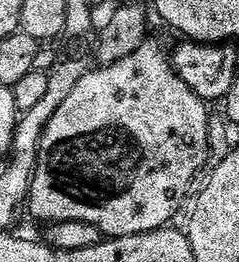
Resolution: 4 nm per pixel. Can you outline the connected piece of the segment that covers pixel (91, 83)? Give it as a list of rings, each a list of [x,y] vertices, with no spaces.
[[[155,37],[145,39],[142,46],[134,49],[134,53],[130,53],[130,57],[122,57],[122,61],[97,66],[90,73],[86,73],[86,77],[82,77],[82,81],[78,81],[78,85],[74,85],[74,93],[70,93],[70,97],[66,97],[62,109],[58,109],[58,113],[54,113],[54,117],[50,117],[50,125],[46,125],[46,133],[42,133],[32,192],[27,202],[30,211],[32,207],[33,217],[41,219],[44,225],[62,221],[86,221],[97,227],[101,236],[114,239],[167,228],[171,224],[168,222],[179,213],[180,206],[183,205],[184,198],[187,197],[188,190],[191,189],[192,182],[196,179],[196,174],[203,169],[204,163],[209,162],[208,128],[210,118],[208,119],[208,107],[209,104],[200,99],[198,93],[194,93],[194,89],[190,89],[190,85],[186,85],[186,81],[182,81],[182,77],[178,77],[169,48],[164,48]]]

